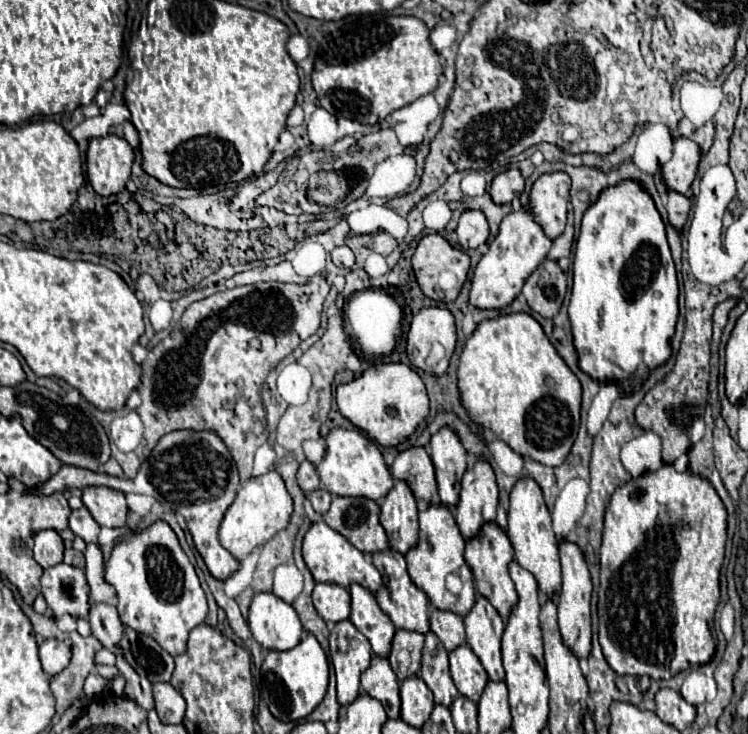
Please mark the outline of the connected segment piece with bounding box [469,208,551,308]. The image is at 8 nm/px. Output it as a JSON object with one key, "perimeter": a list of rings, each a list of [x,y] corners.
{"perimeter":[[[523,208],[519,212],[509,212],[499,226],[499,234],[489,244],[487,254],[475,266],[471,280],[471,296],[469,302],[477,308],[505,308],[513,302],[513,298],[521,292],[527,276],[541,264],[551,248],[551,240],[545,236],[541,224],[537,224],[533,212]]]}

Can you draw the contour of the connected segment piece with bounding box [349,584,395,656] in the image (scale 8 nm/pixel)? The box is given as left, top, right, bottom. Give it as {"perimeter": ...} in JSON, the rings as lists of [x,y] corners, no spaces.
{"perimeter":[[[361,584],[349,586],[351,594],[351,622],[367,636],[371,648],[377,656],[389,656],[391,640],[395,634],[395,626],[379,608],[375,594]]]}

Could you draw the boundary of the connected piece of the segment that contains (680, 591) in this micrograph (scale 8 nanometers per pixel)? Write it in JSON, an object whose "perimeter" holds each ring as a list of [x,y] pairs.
{"perimeter":[[[663,464],[659,470],[633,478],[625,486],[615,490],[609,508],[605,512],[605,528],[601,544],[601,586],[599,586],[599,644],[613,672],[617,672],[619,676],[649,676],[653,680],[669,680],[679,672],[697,668],[711,660],[711,656],[715,654],[715,638],[711,634],[709,620],[713,620],[715,608],[719,604],[719,570],[725,556],[725,540],[727,540],[727,512],[723,502],[719,500],[717,492],[707,480],[691,474],[689,470],[679,474],[673,470],[671,464]]]}

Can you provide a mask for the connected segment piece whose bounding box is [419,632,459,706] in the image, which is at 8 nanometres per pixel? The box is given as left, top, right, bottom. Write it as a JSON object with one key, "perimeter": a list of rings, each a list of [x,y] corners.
{"perimeter":[[[433,632],[425,634],[425,646],[423,646],[423,658],[421,658],[421,670],[419,676],[425,680],[429,690],[435,694],[435,702],[443,706],[451,706],[457,698],[457,688],[449,674],[449,660],[447,650],[437,640]]]}

